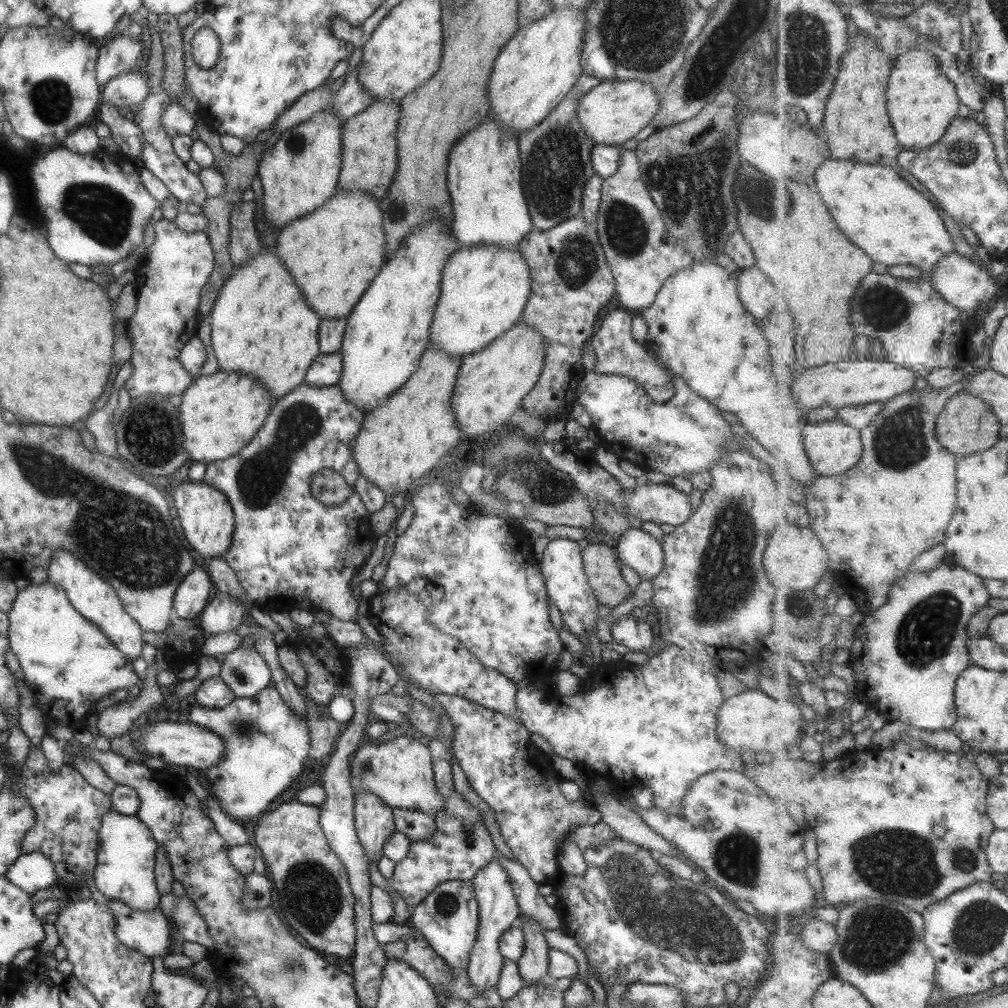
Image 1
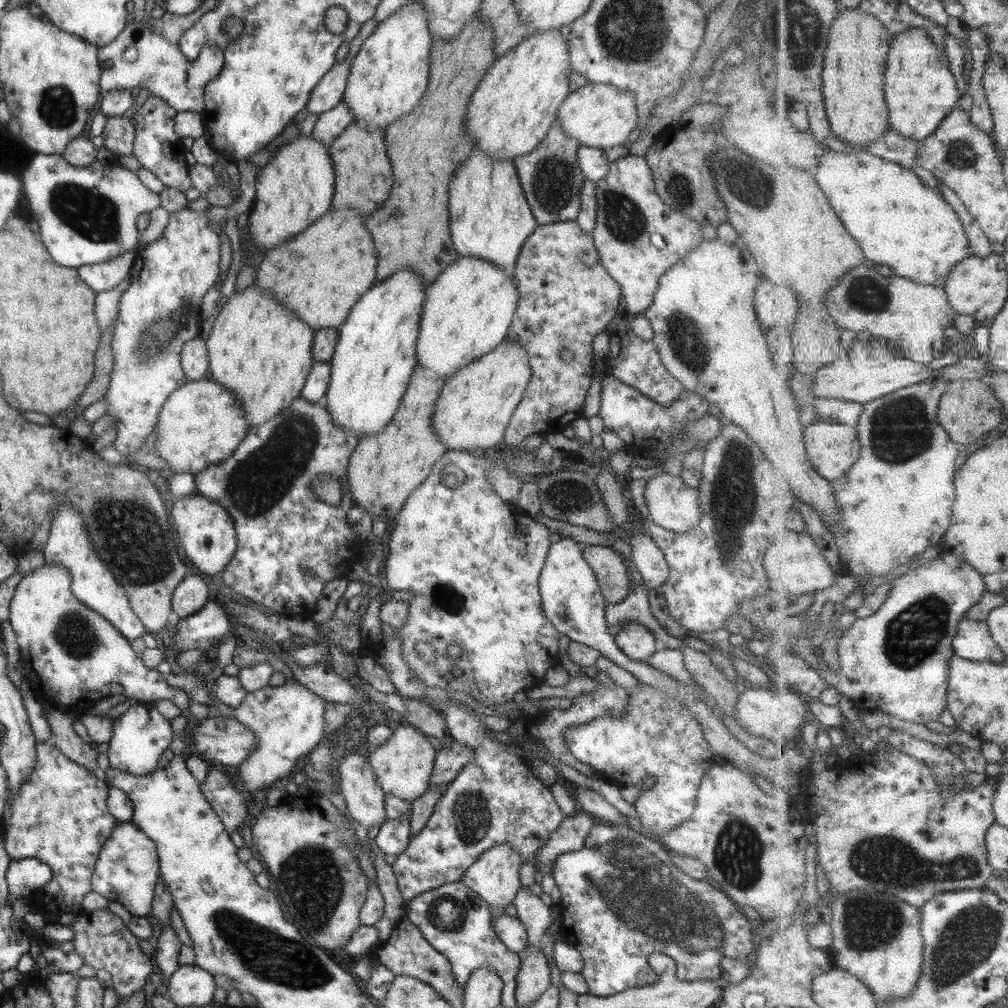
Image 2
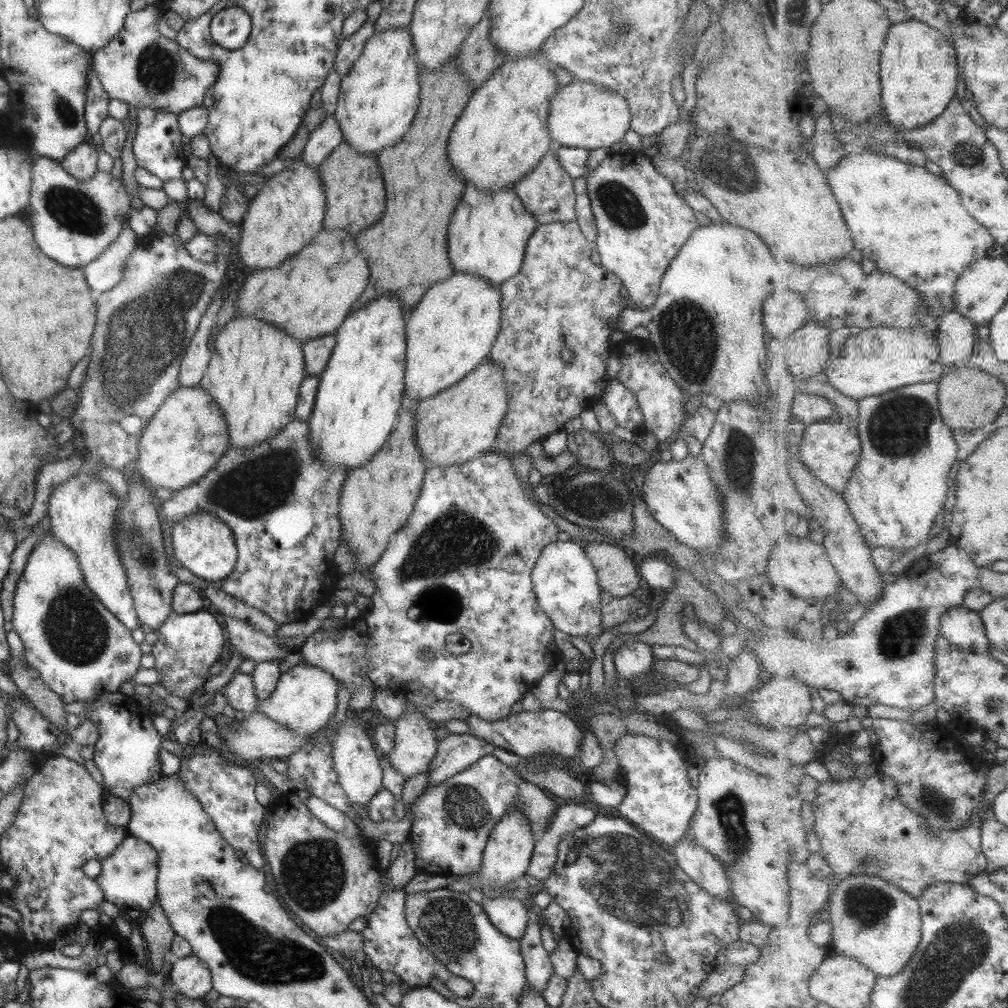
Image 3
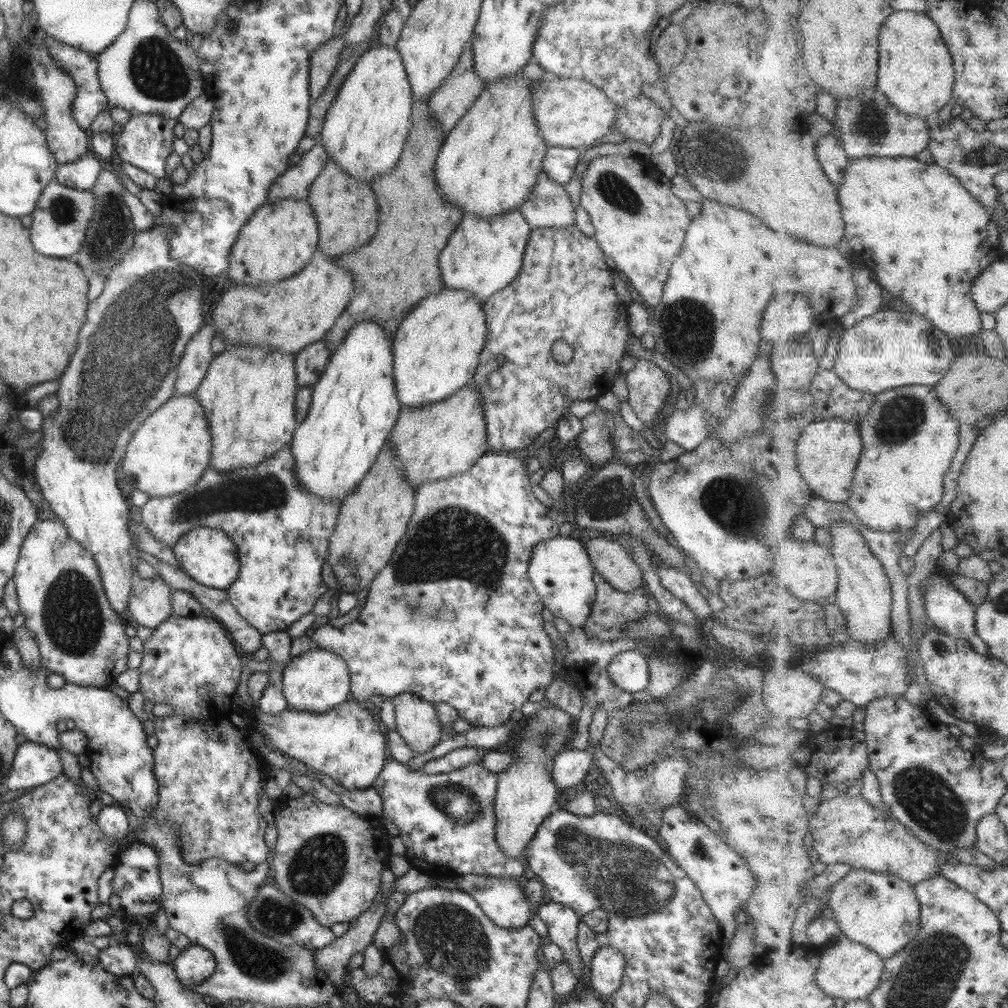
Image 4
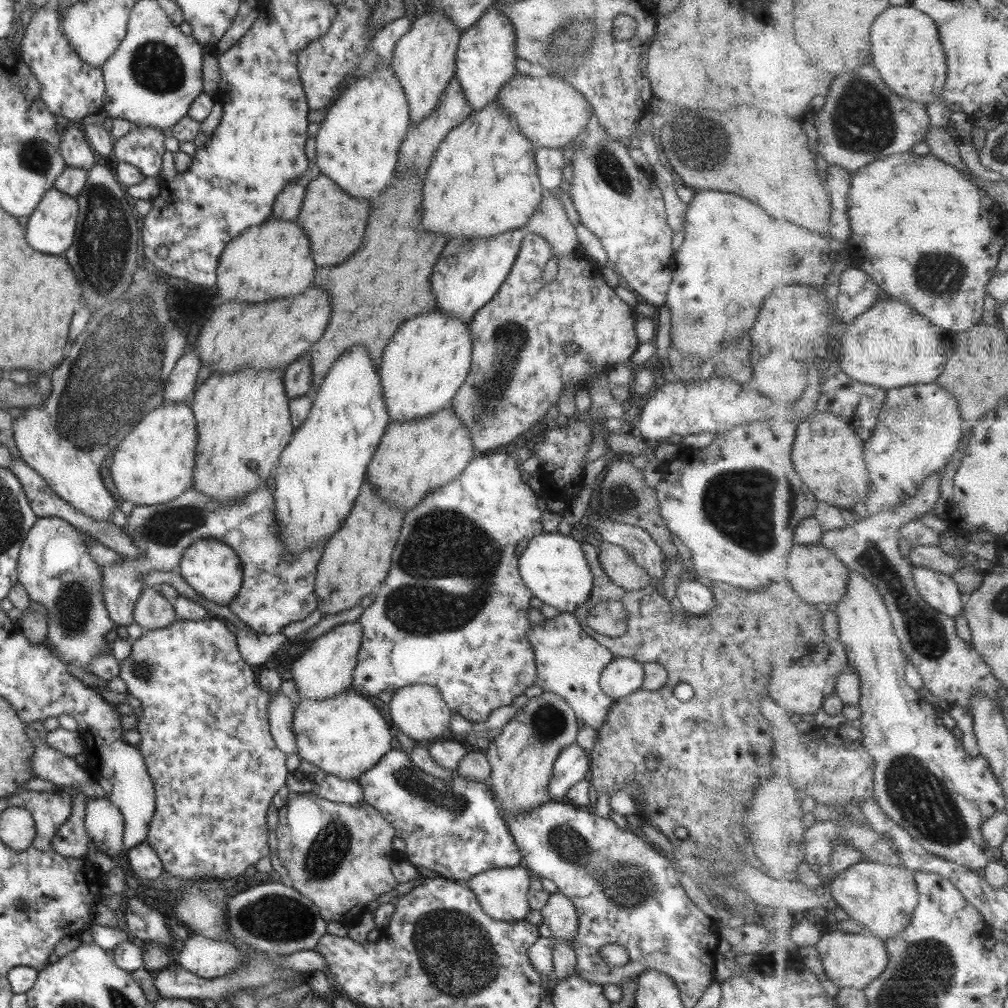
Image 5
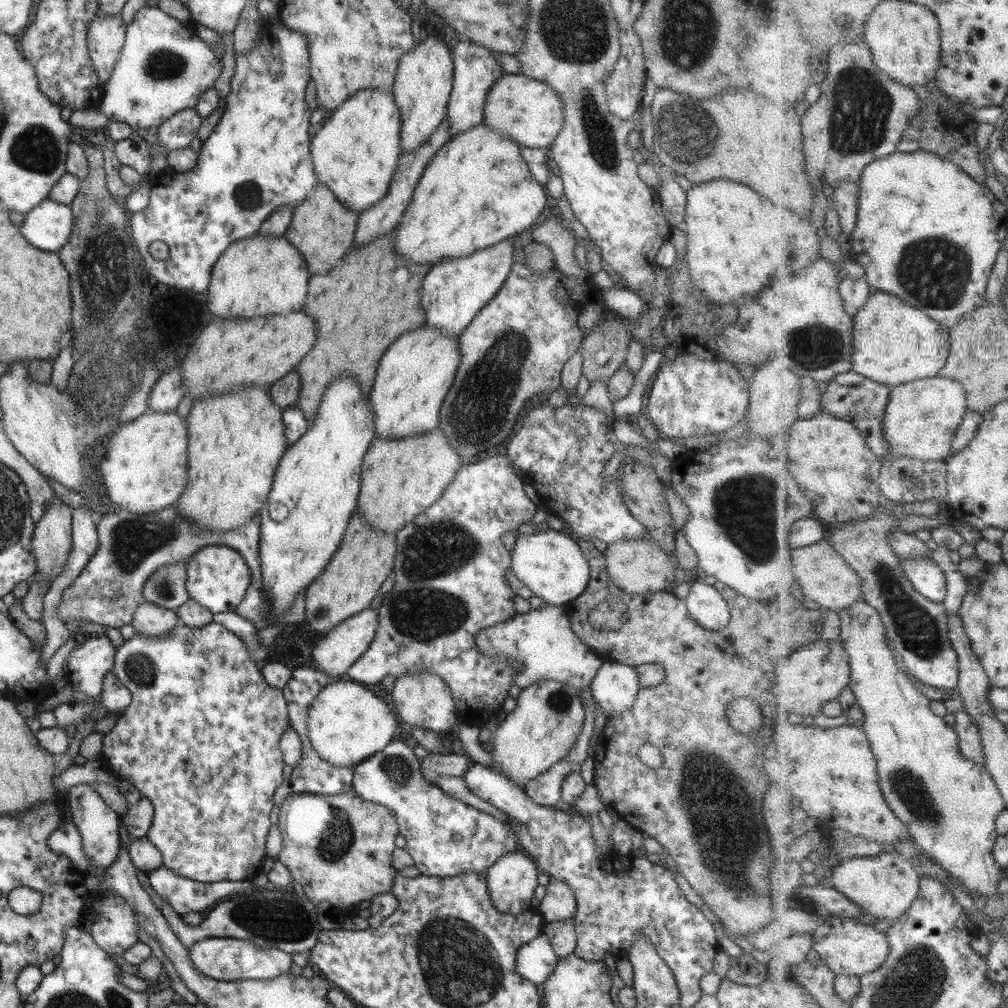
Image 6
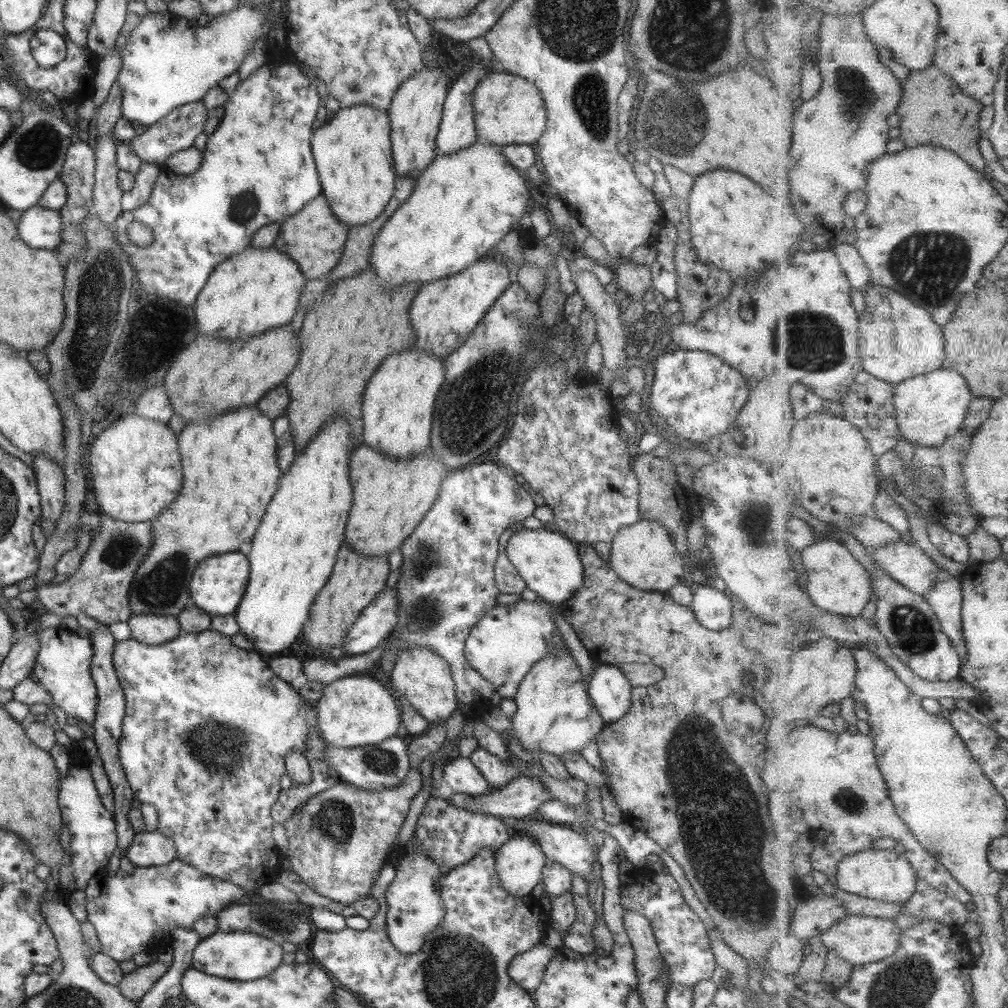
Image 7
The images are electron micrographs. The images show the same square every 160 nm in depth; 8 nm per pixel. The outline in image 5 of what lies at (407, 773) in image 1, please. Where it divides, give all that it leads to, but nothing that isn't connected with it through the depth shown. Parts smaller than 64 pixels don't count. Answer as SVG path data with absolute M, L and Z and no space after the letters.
M412 684L394 690L388 706L393 731L403 733L414 742L437 740L451 721L452 711L445 706L439 690L426 684Z

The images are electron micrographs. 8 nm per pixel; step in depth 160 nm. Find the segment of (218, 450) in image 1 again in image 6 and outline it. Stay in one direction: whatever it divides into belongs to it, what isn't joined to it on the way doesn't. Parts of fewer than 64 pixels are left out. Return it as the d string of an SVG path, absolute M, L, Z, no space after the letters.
M144 412L123 423L109 438L99 460L106 502L133 514L149 514L176 504L185 491L187 433L184 419L172 412Z

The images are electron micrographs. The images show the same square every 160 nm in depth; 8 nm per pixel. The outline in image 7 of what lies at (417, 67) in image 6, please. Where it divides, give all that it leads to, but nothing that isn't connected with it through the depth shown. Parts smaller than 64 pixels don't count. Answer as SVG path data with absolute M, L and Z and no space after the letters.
M422 68L415 76L404 80L395 91L386 110L390 149L396 178L417 178L437 153L435 139L444 103L447 77L438 69Z

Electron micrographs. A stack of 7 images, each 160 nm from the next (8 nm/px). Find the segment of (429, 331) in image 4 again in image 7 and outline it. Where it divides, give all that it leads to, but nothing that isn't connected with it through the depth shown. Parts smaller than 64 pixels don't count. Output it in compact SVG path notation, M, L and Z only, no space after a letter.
M415 346L381 362L366 382L361 403L362 442L387 458L405 460L429 445L431 410L444 379L442 359Z

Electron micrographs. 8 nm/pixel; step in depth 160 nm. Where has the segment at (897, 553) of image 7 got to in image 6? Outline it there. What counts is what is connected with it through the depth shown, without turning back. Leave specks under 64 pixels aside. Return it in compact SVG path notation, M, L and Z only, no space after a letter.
M936 558L901 559L905 574L914 584L915 590L933 602L942 603L947 596L948 584L946 571L938 565Z

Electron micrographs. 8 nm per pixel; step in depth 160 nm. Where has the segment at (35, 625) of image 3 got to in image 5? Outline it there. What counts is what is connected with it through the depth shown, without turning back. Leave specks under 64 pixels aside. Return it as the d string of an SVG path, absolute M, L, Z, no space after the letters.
M36 518L18 552L18 582L30 600L43 604L47 609L43 615L46 616L46 636L49 642L57 649L63 662L70 666L79 666L85 671L93 657L110 649L111 645L105 643L103 636L115 627L103 606L98 568L87 552L83 535L62 518Z

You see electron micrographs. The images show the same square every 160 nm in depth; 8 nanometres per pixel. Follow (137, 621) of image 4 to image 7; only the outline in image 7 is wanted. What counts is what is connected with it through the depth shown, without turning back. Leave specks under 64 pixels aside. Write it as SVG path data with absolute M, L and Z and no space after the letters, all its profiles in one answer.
M136 614L126 623L130 638L147 645L159 645L175 638L180 631L176 617L155 616L154 614Z

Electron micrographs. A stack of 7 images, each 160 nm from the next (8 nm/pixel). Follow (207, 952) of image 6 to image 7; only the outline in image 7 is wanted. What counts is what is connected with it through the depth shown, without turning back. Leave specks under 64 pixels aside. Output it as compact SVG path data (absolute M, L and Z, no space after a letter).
M215 931L198 940L191 957L191 968L216 978L249 982L267 977L281 963L281 945L249 931Z

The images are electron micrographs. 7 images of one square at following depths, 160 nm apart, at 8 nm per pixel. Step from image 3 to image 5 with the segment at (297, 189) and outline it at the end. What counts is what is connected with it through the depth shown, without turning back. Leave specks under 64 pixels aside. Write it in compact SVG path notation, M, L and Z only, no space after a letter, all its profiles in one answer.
M267 218L259 226L243 230L227 242L218 257L216 268L217 296L222 302L267 302L305 293L314 281L316 264L311 258L305 230L293 220Z

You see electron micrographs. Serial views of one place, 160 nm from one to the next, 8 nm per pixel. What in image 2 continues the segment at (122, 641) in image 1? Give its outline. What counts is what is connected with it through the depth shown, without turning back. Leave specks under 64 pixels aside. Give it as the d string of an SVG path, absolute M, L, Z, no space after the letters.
M65 503L56 510L42 552L45 563L67 567L71 575L71 592L81 604L106 618L129 642L141 636L144 626L133 614L124 590L92 547L83 517L73 505Z

